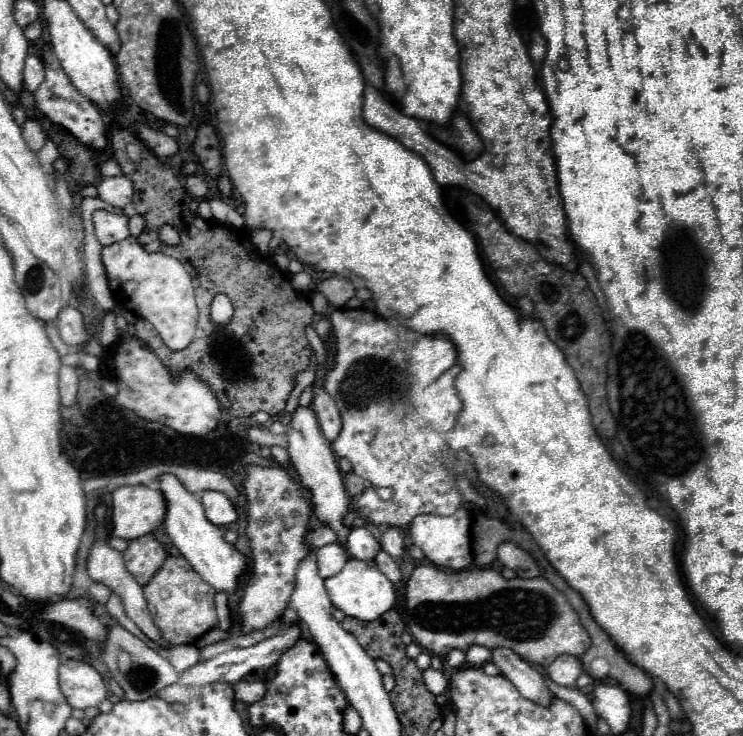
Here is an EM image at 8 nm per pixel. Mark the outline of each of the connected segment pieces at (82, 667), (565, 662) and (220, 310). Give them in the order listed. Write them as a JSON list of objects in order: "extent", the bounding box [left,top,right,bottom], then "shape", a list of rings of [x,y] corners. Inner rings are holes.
[{"extent":[60,659,108,709],"shape":[[[64,659],[60,663],[60,691],[72,709],[98,707],[108,691],[102,675],[82,659]]]},{"extent":[548,655,582,687],"shape":[[[560,655],[550,667],[548,667],[548,677],[562,687],[576,687],[576,679],[582,673],[582,663],[578,657],[572,655]]]},{"extent":[210,293,234,327],"shape":[[[218,293],[214,295],[212,299],[212,307],[210,307],[210,317],[212,317],[212,323],[216,327],[224,327],[232,321],[232,315],[234,315],[234,305],[230,303],[230,299],[224,295],[224,293]]]}]

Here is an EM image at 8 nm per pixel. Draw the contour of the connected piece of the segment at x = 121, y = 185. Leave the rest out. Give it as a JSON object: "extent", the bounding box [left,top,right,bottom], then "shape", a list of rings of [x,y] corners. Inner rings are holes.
{"extent":[98,175,134,207],"shape":[[[126,175],[106,177],[98,185],[98,197],[114,207],[130,205],[132,195],[134,195],[134,185],[132,185],[132,181],[128,181]]]}

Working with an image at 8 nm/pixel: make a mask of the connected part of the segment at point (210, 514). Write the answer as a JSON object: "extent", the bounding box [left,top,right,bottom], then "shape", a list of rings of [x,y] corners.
{"extent":[202,491,238,525],"shape":[[[204,491],[202,505],[206,509],[206,517],[214,525],[230,525],[238,519],[238,511],[234,503],[220,491]]]}

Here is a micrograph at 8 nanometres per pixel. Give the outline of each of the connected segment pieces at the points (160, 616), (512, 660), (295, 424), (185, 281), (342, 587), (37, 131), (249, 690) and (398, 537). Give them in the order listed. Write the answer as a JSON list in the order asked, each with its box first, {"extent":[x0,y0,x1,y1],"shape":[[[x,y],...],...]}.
[{"extent":[144,555,218,647],"shape":[[[168,555],[154,577],[144,585],[144,597],[148,601],[154,625],[160,629],[164,641],[172,647],[182,643],[196,643],[196,639],[218,625],[214,595],[216,591],[198,577],[198,573],[182,555]]]},{"extent":[494,649,554,707],"shape":[[[494,649],[494,663],[500,667],[502,675],[512,681],[512,685],[530,701],[548,707],[554,699],[554,693],[544,683],[544,677],[526,661],[520,661],[510,649]]]},{"extent":[288,407,350,545],"shape":[[[298,407],[296,409],[294,419],[290,423],[290,431],[288,431],[288,441],[290,441],[288,453],[290,453],[292,465],[298,471],[300,483],[312,495],[310,501],[312,501],[312,507],[314,507],[314,515],[318,517],[320,523],[328,525],[338,535],[338,543],[344,545],[346,543],[346,537],[350,533],[350,527],[344,525],[344,517],[346,517],[346,513],[350,509],[350,499],[346,495],[344,479],[342,479],[342,473],[338,469],[338,463],[336,463],[336,455],[332,451],[332,445],[322,435],[320,425],[318,425],[318,419],[316,419],[316,415],[314,415],[314,411],[310,407]]]},{"extent":[102,237,198,349],"shape":[[[128,237],[116,245],[108,245],[102,249],[102,261],[108,273],[110,289],[118,303],[124,309],[134,311],[138,317],[144,317],[154,325],[162,341],[172,349],[184,349],[194,337],[198,307],[194,299],[194,287],[190,283],[190,275],[184,265],[168,257],[164,253],[148,253],[142,245]]]},{"extent":[324,557,396,621],"shape":[[[352,557],[344,565],[344,569],[338,575],[328,577],[324,581],[324,585],[326,585],[326,591],[330,595],[332,605],[336,609],[344,611],[348,617],[356,617],[360,621],[374,621],[382,613],[392,609],[392,605],[396,603],[394,585],[388,581],[388,577],[384,577],[384,573],[380,573],[380,569],[376,567],[374,561],[360,561],[360,559]]]},{"extent":[24,121,46,153],"shape":[[[26,121],[24,123],[24,141],[34,153],[38,153],[44,147],[46,137],[44,137],[44,131],[42,131],[38,121]]]},{"extent":[234,681,266,703],"shape":[[[238,681],[234,683],[234,697],[236,701],[244,701],[244,703],[256,703],[266,695],[266,683],[264,681]]]},{"extent":[380,527,404,559],"shape":[[[390,527],[384,535],[382,535],[382,539],[380,539],[380,545],[382,545],[382,549],[392,557],[392,559],[400,559],[402,555],[404,555],[404,535],[402,535],[402,531],[400,529],[396,529],[396,527]]]}]

